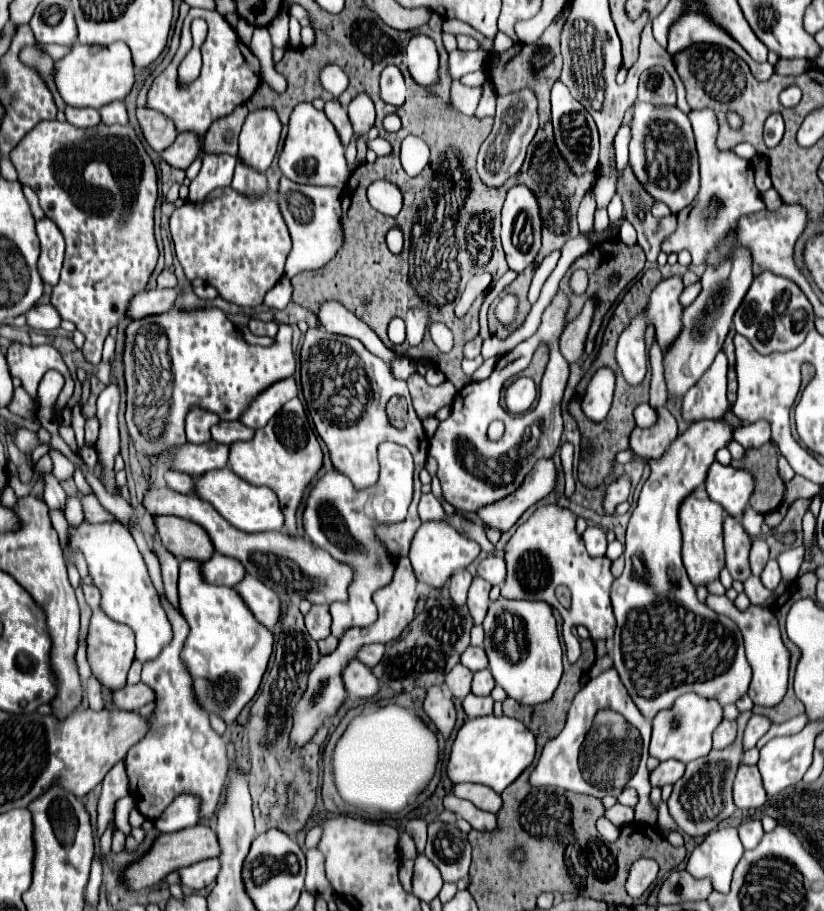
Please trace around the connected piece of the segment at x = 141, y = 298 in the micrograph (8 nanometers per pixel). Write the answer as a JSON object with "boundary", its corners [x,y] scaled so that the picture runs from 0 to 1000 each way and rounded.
{"boundary":[[[184,317],[184,319],[170,319],[165,322],[153,337],[150,348],[153,350],[172,350],[180,346],[192,346],[204,341],[214,330],[216,319],[214,317]]]}

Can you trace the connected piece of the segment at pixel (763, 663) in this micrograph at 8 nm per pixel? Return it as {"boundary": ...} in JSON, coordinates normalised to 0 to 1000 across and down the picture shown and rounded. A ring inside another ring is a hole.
{"boundary":[[[859,653],[857,664],[862,668],[867,668],[869,673],[886,677],[896,686],[896,690],[900,693],[903,708],[905,708],[905,721],[908,721],[908,728],[915,739],[910,756],[908,756],[910,767],[917,774],[930,774],[930,776],[947,772],[954,761],[954,754],[956,754],[959,717],[947,701],[947,690],[944,690],[944,682],[942,682],[939,671],[934,666],[922,666],[922,664],[910,664],[905,671],[898,671],[881,653],[874,653],[874,655]]]}

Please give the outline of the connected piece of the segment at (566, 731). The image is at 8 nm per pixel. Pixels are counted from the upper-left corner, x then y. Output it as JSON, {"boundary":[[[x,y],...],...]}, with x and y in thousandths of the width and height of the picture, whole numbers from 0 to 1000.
{"boundary":[[[745,734],[740,737],[733,737],[731,741],[716,745],[697,765],[694,774],[692,774],[692,780],[689,780],[689,789],[687,789],[687,798],[682,800],[682,805],[675,809],[675,811],[667,811],[663,818],[660,818],[660,824],[655,829],[655,835],[650,840],[650,844],[646,846],[643,851],[643,859],[648,864],[680,864],[680,866],[687,866],[687,868],[697,868],[697,870],[711,870],[711,873],[721,873],[721,875],[733,875],[738,873],[738,868],[726,868],[721,866],[718,862],[714,862],[709,857],[709,853],[704,851],[704,842],[701,842],[701,824],[704,824],[704,818],[709,813],[709,807],[714,805],[714,798],[718,796],[718,789],[721,789],[721,783],[731,776],[740,776],[745,780],[750,780],[752,785],[757,785],[757,789],[769,796],[779,811],[782,811],[782,818],[779,818],[779,824],[786,820],[790,810],[791,796],[790,791],[782,789],[782,785],[774,780],[774,776],[767,772],[762,759],[757,759],[757,752],[752,750],[752,743],[748,741]]]}

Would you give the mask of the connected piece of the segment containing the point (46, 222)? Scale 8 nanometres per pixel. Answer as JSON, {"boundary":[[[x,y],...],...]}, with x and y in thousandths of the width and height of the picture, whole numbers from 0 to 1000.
{"boundary":[[[53,238],[44,243],[44,256],[49,262],[49,284],[46,284],[46,297],[53,311],[68,313],[78,286],[78,260],[63,240]]]}

